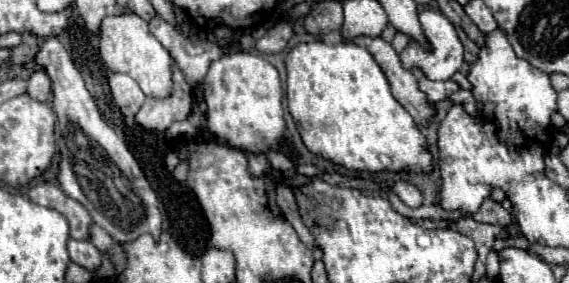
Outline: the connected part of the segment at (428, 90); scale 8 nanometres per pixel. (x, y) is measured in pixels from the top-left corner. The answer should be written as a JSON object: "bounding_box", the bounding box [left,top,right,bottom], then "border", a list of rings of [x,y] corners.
{"bounding_box":[418,76,458,102],"border":[[[420,76],[418,88],[426,94],[426,98],[428,98],[430,102],[440,102],[440,100],[446,100],[452,92],[456,92],[456,90],[458,90],[458,84],[454,84],[452,80],[432,82],[432,80],[428,80],[426,76]]]}

